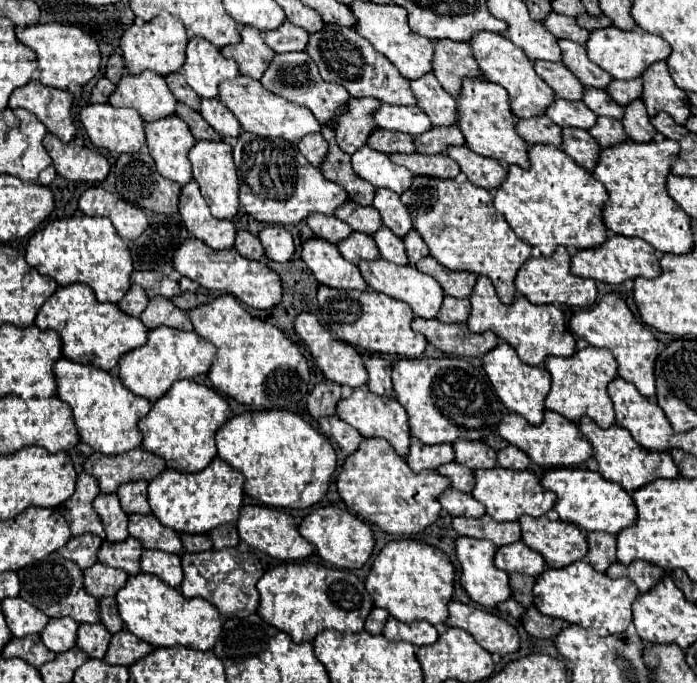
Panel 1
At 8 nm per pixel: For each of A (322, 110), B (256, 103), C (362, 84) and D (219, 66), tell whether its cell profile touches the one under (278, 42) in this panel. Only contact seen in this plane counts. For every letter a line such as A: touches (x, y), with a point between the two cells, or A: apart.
A: touches (289, 51)
B: apart
C: touches (306, 41)
D: apart

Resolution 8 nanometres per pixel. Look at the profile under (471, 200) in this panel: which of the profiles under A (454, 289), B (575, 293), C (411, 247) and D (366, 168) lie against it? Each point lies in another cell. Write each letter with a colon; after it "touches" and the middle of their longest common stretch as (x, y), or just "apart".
A: touches (451, 269)
B: touches (517, 272)
C: touches (422, 240)
D: touches (410, 185)

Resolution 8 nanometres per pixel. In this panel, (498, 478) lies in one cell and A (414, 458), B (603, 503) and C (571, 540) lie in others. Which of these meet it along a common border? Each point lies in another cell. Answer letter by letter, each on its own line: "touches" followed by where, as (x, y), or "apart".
A: apart
B: touches (548, 490)
C: touches (531, 516)

